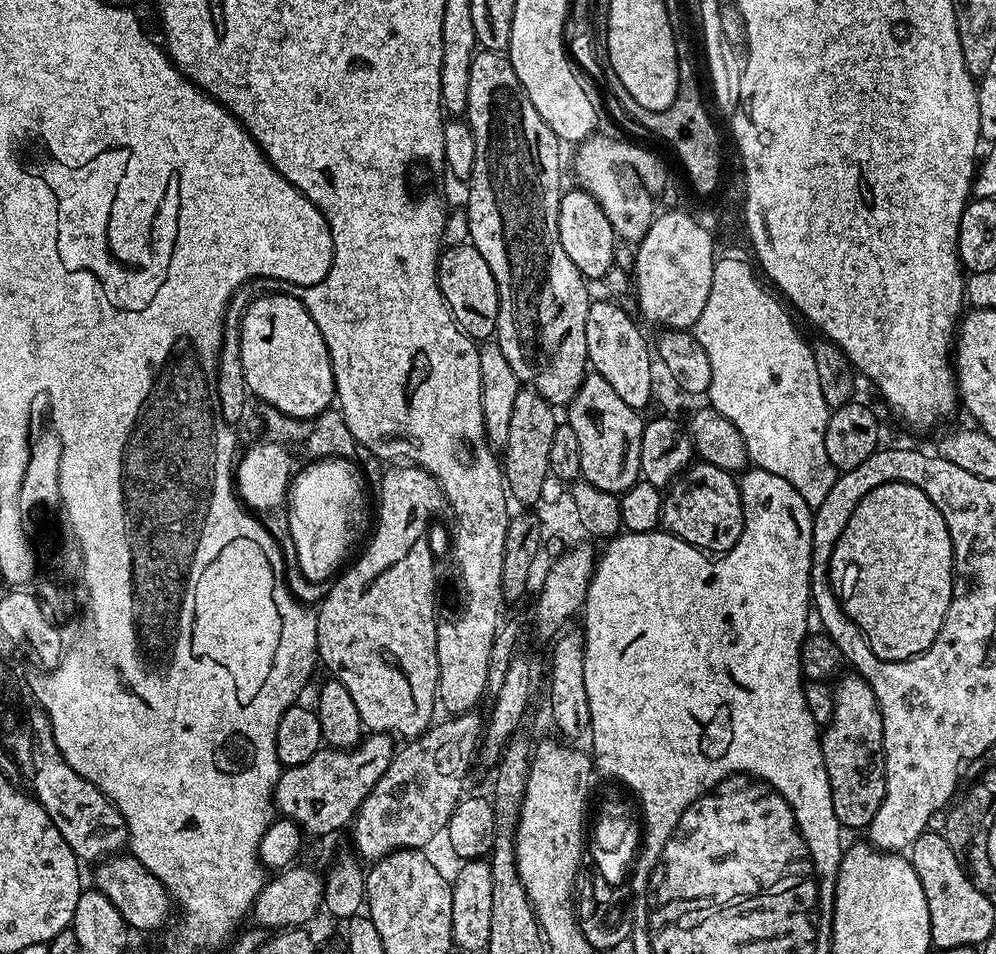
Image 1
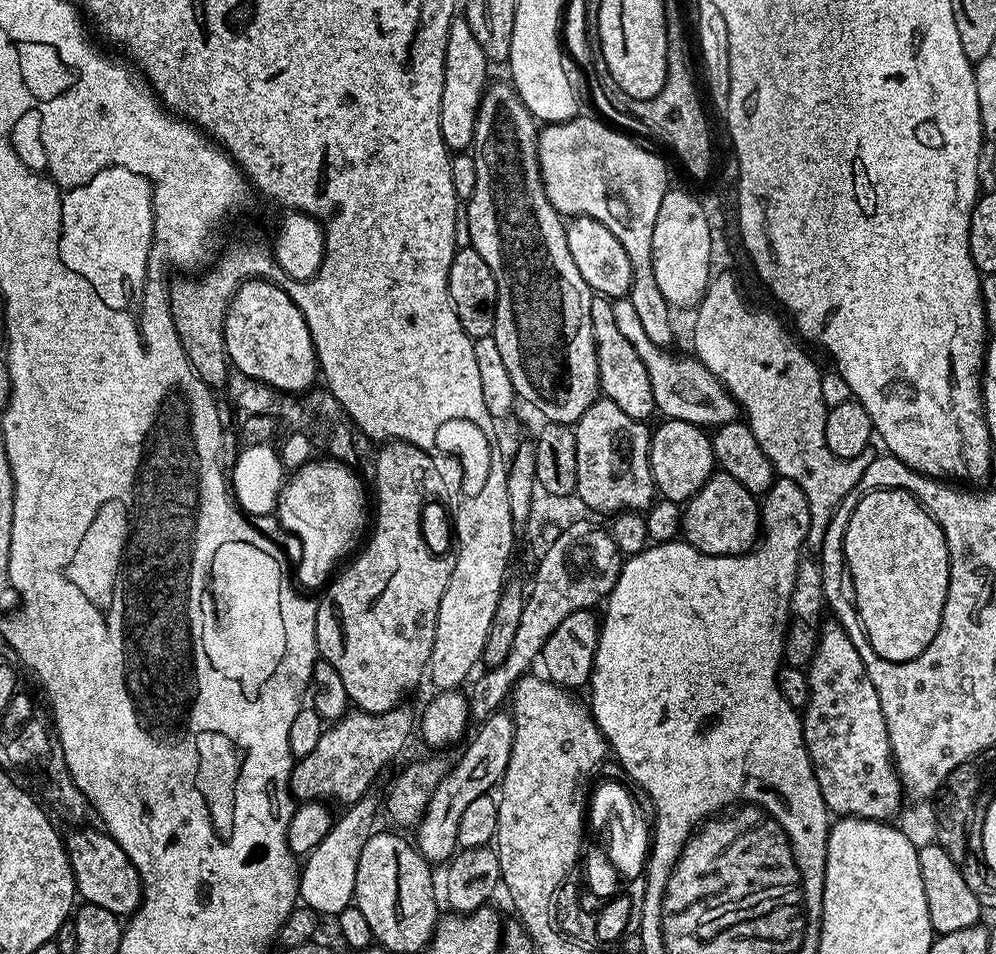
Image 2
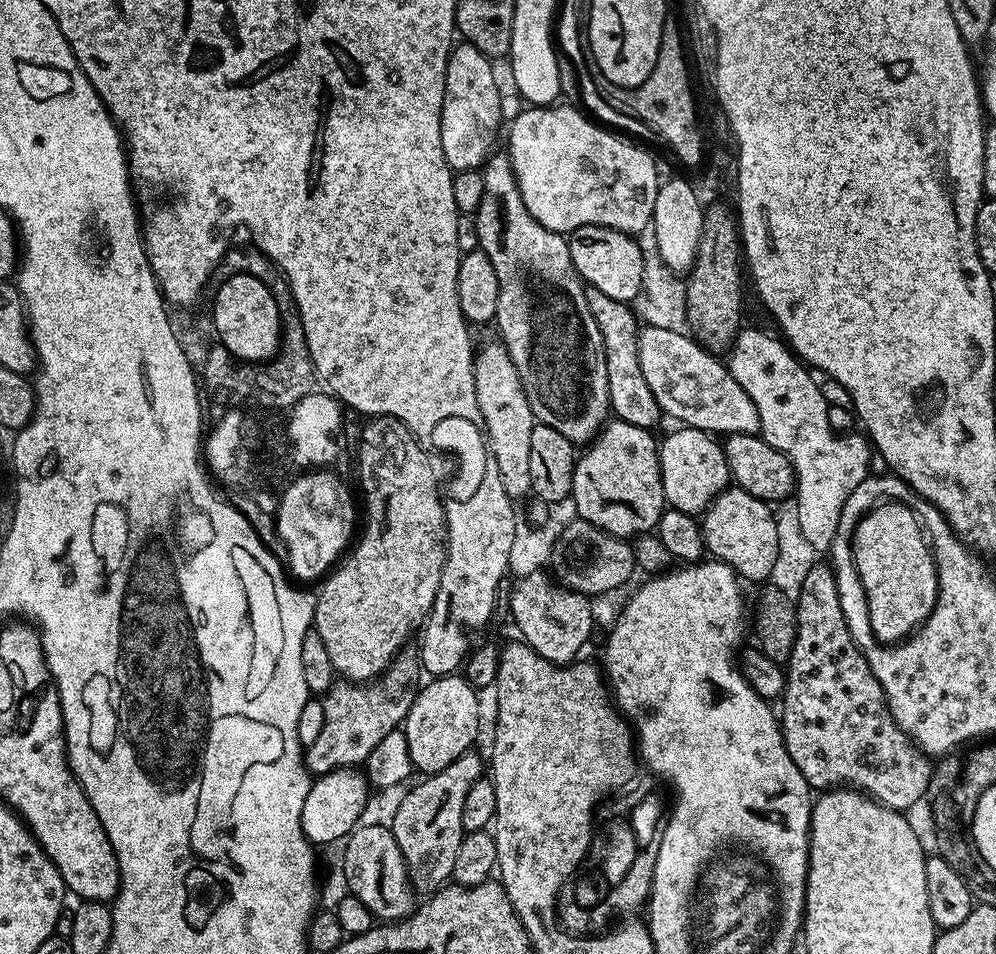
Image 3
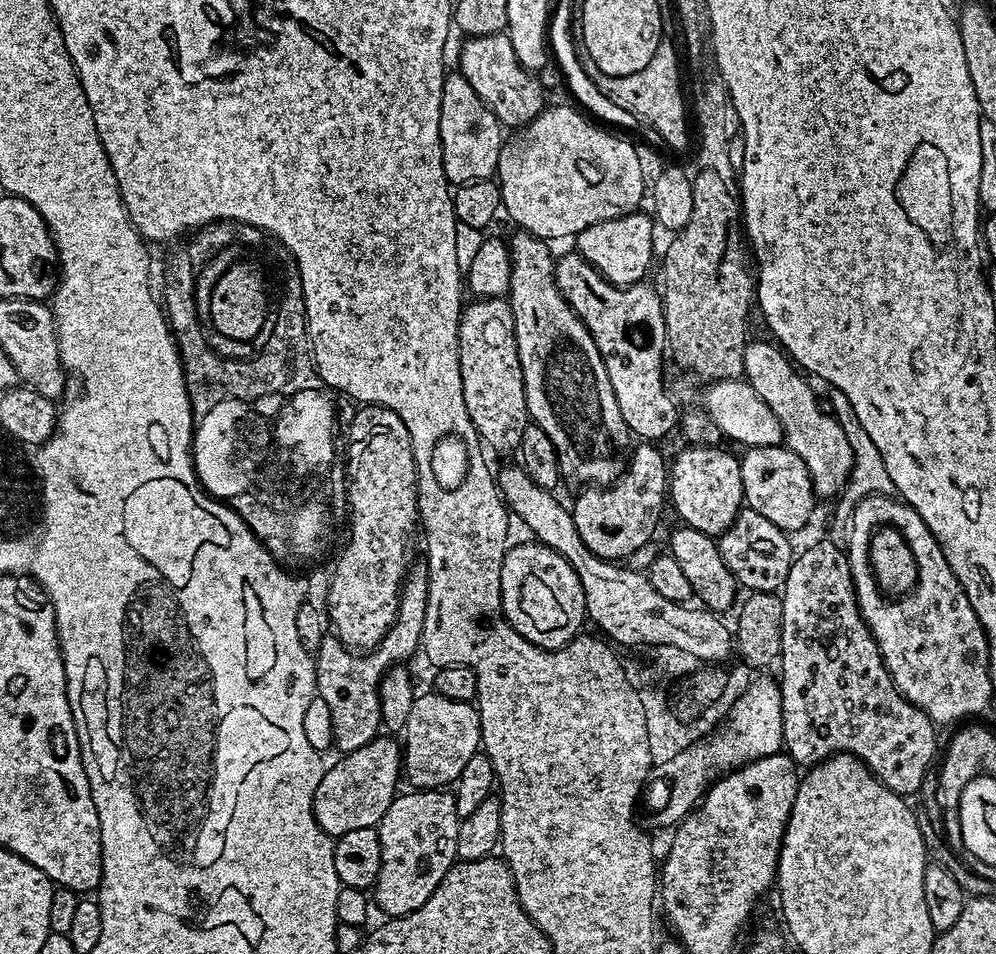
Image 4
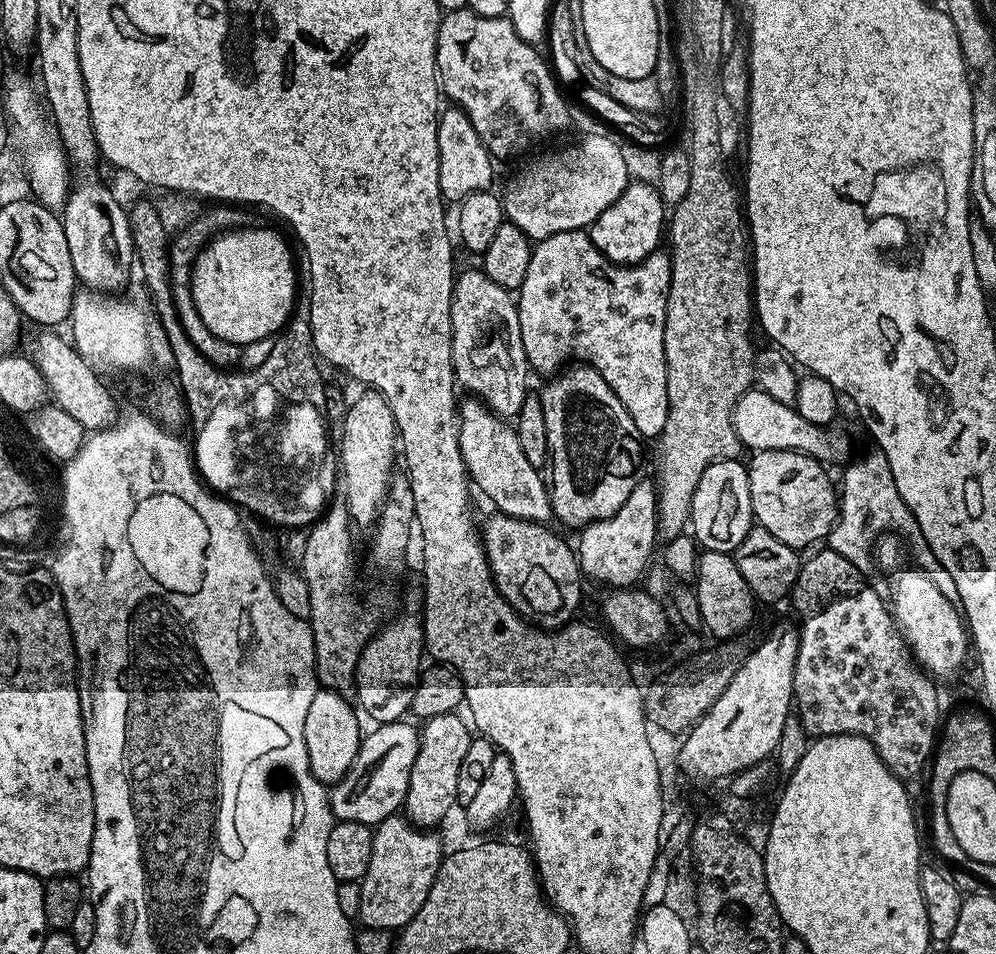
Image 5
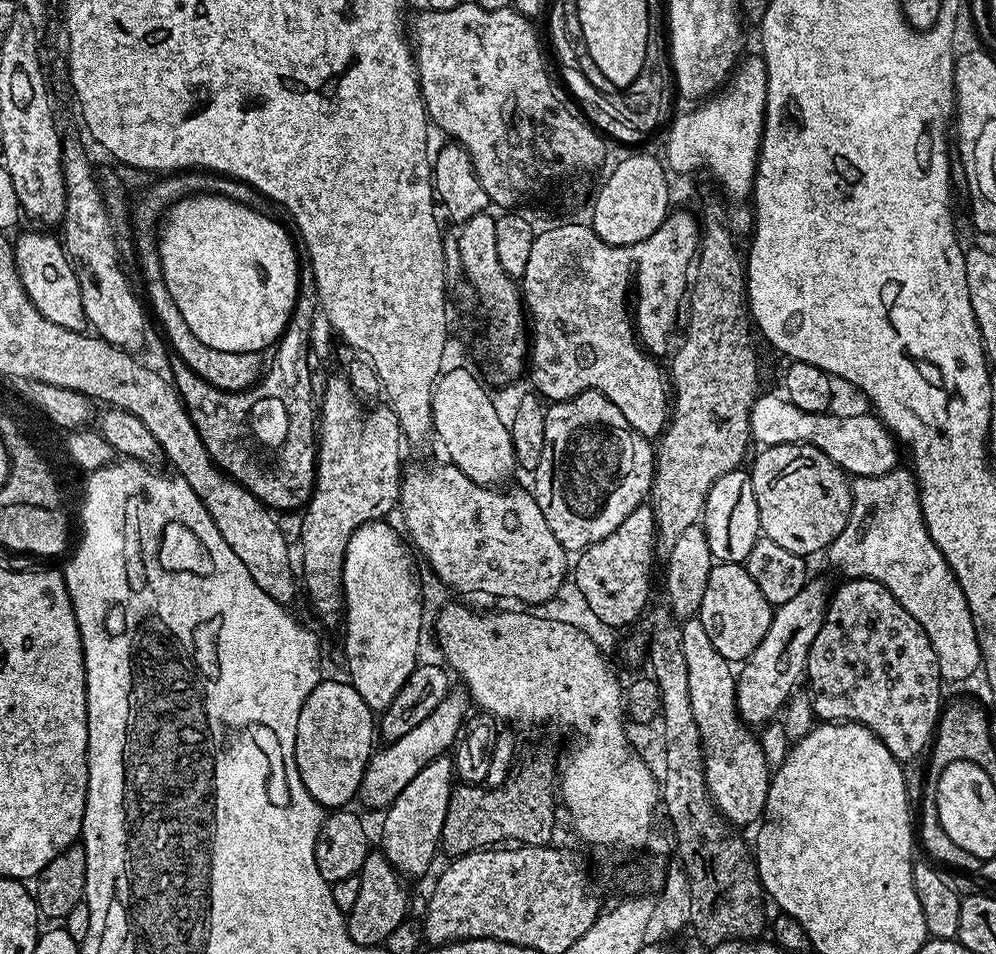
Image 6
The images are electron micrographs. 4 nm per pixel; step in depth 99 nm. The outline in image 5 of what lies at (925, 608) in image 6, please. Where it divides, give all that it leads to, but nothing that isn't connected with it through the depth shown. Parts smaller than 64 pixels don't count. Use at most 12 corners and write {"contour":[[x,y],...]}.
{"contour":[[879,448],[843,469],[826,537],[855,568],[874,564],[885,534],[908,539],[915,563],[958,601]]}

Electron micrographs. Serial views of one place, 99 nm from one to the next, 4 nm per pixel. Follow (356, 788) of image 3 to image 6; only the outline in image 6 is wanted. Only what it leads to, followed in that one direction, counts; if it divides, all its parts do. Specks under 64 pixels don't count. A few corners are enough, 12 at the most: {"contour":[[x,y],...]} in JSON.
{"contour":[[453,687],[426,722],[377,747],[359,803],[388,809],[457,743],[470,697]]}

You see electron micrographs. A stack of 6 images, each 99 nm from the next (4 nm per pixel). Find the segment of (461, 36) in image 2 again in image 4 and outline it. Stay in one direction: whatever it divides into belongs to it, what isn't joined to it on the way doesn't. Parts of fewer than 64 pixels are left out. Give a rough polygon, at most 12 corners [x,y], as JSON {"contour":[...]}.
{"contour":[[459,70],[445,75],[449,185],[496,175],[502,125]]}

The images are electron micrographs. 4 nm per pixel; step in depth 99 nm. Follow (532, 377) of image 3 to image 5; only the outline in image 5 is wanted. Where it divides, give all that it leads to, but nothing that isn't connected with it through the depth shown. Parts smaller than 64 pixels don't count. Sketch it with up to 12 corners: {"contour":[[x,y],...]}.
{"contour":[[582,363],[539,389],[552,515],[613,516],[646,472],[618,394]]}

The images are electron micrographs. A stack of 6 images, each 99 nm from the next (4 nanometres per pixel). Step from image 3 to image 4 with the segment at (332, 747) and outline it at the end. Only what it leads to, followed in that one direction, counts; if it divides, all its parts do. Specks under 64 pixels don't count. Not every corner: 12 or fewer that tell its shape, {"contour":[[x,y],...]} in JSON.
{"contour":[[413,559],[375,654],[335,634],[316,649],[316,695],[347,754],[381,731],[380,681],[424,638],[428,562]]}

